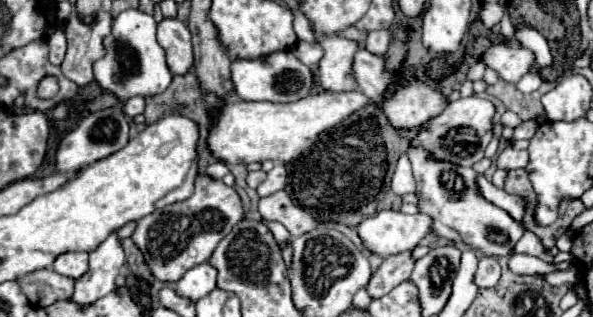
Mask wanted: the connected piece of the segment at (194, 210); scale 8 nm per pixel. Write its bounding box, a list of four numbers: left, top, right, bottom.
[132,175,244,283]

